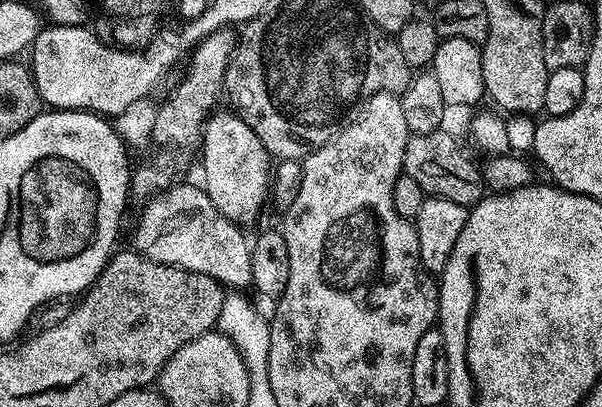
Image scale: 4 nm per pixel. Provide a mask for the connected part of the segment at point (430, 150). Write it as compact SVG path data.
M442 129L426 135L413 135L405 150L404 174L410 175L421 185L426 196L455 201L459 205L472 208L486 194L487 188L483 171L461 152L461 147Z

